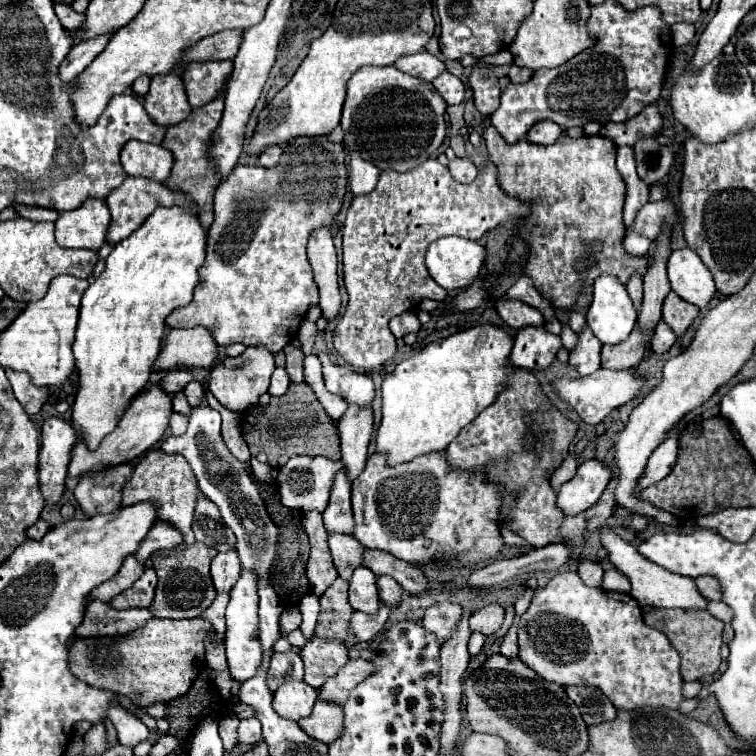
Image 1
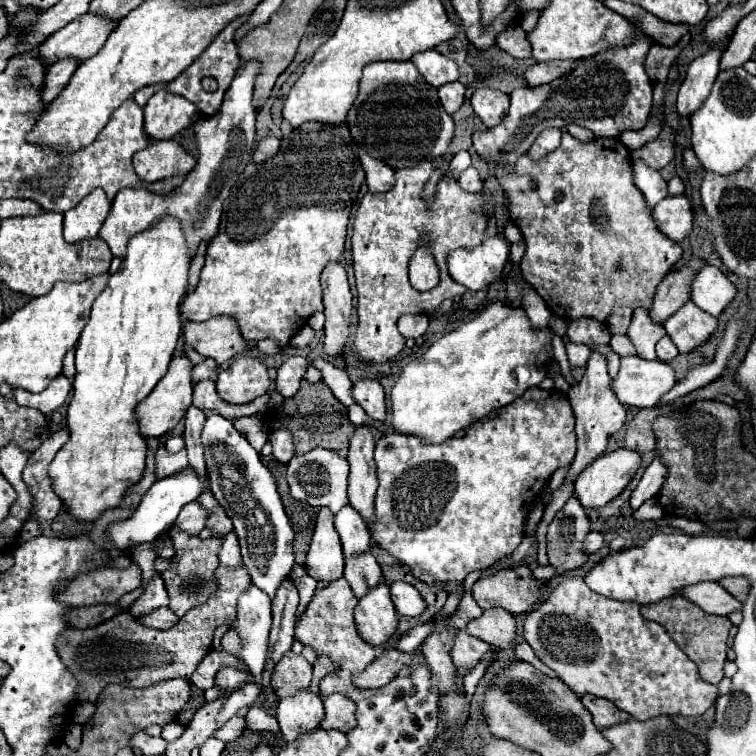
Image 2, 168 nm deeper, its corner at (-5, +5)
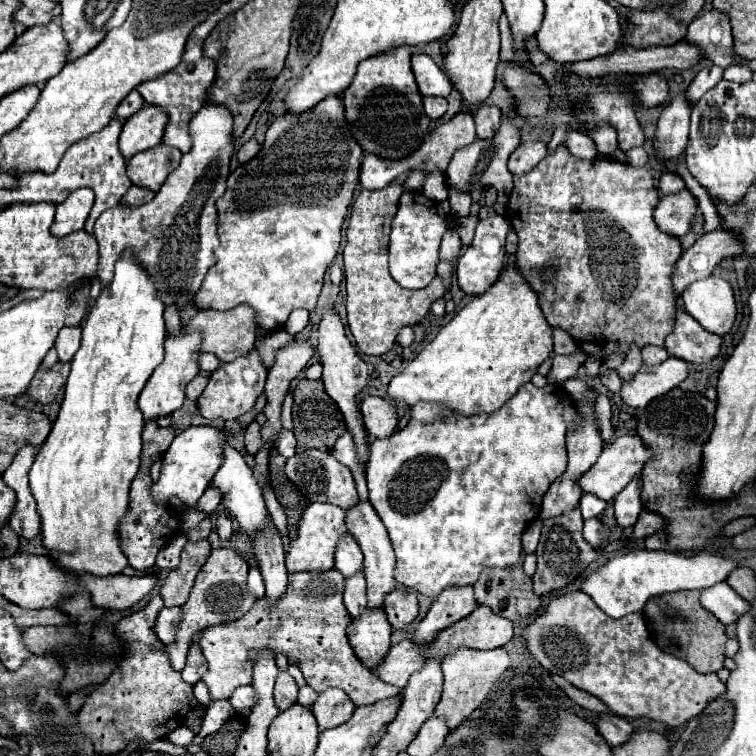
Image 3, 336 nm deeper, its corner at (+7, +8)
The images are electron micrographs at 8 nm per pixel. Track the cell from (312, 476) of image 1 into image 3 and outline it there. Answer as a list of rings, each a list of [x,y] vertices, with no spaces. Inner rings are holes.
[[[308,450],[302,454],[296,454],[292,458],[288,458],[286,468],[284,468],[286,478],[296,484],[302,494],[310,500],[310,502],[328,502],[340,508],[350,508],[358,502],[358,492],[352,480],[352,472],[350,468],[346,468],[344,464],[340,464],[330,452],[320,452],[320,450]]]

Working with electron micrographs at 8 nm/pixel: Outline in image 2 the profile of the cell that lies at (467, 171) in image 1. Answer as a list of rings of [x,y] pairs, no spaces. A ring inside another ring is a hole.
[[[468,167],[468,169],[460,175],[458,183],[460,183],[460,187],[462,187],[464,191],[468,191],[468,193],[480,193],[480,191],[484,189],[482,179],[478,177],[478,171],[476,171],[474,167]]]

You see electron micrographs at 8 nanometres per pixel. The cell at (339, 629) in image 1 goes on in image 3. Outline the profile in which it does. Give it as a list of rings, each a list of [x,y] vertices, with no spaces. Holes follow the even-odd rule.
[[[336,570],[318,574],[290,574],[286,594],[276,602],[276,606],[266,608],[266,600],[262,598],[240,620],[202,630],[198,644],[208,660],[208,672],[202,676],[202,682],[208,686],[210,700],[230,698],[236,686],[250,684],[252,662],[256,660],[258,650],[266,646],[276,654],[284,652],[290,662],[300,666],[308,686],[312,686],[316,692],[322,692],[312,706],[320,732],[344,724],[356,706],[370,706],[378,700],[400,694],[400,688],[372,676],[372,672],[360,664],[358,656],[348,644],[346,626],[352,618],[344,608],[342,592],[344,576],[340,576]]]

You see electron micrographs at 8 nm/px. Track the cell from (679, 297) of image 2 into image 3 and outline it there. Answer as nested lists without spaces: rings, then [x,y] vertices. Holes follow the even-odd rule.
[[[714,230],[702,234],[694,246],[682,252],[674,266],[672,286],[676,300],[680,300],[684,288],[696,280],[702,280],[712,274],[714,266],[724,258],[734,258],[742,252],[740,240],[726,230]]]

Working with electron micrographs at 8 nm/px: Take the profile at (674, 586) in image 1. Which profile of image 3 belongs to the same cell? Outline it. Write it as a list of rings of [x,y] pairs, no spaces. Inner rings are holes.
[[[718,582],[710,588],[700,590],[700,604],[710,610],[720,622],[732,624],[740,614],[748,610],[748,602],[742,600],[726,582]]]

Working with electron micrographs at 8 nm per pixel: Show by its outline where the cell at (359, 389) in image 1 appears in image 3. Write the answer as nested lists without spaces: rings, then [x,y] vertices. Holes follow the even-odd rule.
[[[366,396],[360,402],[360,412],[364,416],[364,426],[370,436],[390,436],[396,430],[398,416],[396,408],[384,398]]]

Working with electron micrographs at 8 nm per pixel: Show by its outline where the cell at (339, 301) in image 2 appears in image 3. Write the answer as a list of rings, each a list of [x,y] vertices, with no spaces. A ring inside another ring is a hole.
[[[332,304],[324,306],[324,312],[322,312],[322,320],[320,320],[320,326],[318,326],[318,346],[316,346],[316,354],[320,356],[320,364],[324,368],[322,372],[322,382],[324,382],[324,388],[326,388],[326,394],[338,404],[338,408],[342,410],[344,414],[344,420],[346,420],[346,428],[352,432],[354,436],[354,442],[356,442],[356,448],[358,448],[358,458],[362,462],[362,466],[366,464],[368,460],[368,440],[366,440],[366,430],[364,430],[364,424],[362,424],[362,416],[360,416],[360,410],[358,410],[358,404],[356,404],[356,394],[366,386],[366,378],[368,378],[368,368],[366,368],[366,362],[356,354],[356,350],[352,348],[350,340],[346,338],[346,332],[344,332],[344,326],[342,326],[342,320],[336,312],[336,308]]]

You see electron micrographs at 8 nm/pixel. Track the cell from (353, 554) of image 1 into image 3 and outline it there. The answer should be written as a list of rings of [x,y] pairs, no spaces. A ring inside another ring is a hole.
[[[364,572],[346,578],[344,582],[344,604],[352,618],[360,616],[366,610],[366,580]]]

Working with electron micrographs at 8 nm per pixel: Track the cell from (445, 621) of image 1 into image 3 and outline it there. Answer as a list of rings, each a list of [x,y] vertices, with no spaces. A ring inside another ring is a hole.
[[[460,646],[444,656],[442,672],[444,672],[444,692],[442,700],[438,702],[434,714],[444,716],[450,730],[458,728],[488,696],[492,684],[508,670],[510,658],[502,648],[494,650],[472,650],[468,646]]]

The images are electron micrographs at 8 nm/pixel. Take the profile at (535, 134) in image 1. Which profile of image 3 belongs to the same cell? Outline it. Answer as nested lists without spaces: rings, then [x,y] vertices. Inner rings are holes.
[[[536,140],[536,142],[522,142],[510,156],[508,160],[508,170],[512,174],[526,174],[530,172],[530,168],[536,166],[536,162],[540,162],[546,156],[548,148],[544,142]]]

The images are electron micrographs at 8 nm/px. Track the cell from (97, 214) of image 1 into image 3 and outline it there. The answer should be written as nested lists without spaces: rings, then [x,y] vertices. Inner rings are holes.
[[[88,188],[74,190],[62,204],[56,206],[54,224],[50,228],[52,236],[68,236],[76,230],[82,230],[86,224],[86,218],[94,204],[94,192]]]

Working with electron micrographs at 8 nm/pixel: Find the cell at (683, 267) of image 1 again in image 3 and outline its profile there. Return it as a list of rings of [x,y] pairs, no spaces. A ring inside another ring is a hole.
[[[718,276],[696,280],[682,294],[684,310],[706,330],[722,336],[736,318],[736,302],[730,284]]]

